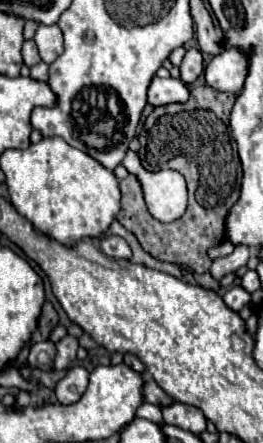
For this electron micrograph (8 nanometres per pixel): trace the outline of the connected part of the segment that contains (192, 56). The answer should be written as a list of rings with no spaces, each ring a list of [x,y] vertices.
[[[189,48],[183,62],[181,62],[181,80],[185,84],[195,82],[203,74],[203,56],[197,48]]]

